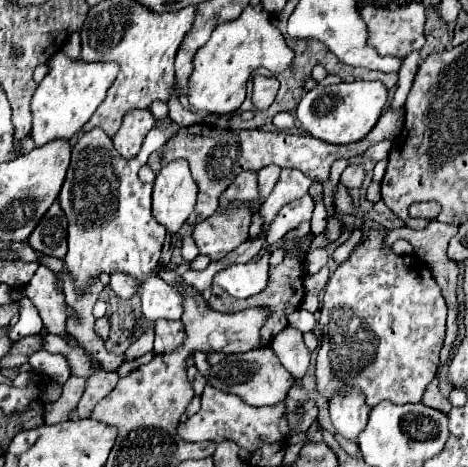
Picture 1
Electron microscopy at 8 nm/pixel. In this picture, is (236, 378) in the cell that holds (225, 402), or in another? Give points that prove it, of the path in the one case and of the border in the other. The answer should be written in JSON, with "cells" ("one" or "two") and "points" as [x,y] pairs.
{"cells":"two","points":[[208,382],[211,387],[217,388],[222,392],[235,394],[246,404],[253,407],[273,406],[279,401],[285,400]]}

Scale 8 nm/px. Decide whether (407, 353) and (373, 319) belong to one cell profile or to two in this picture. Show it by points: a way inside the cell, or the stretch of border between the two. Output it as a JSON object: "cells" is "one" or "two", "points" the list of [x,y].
{"cells":"one","points":[[394,340]]}

